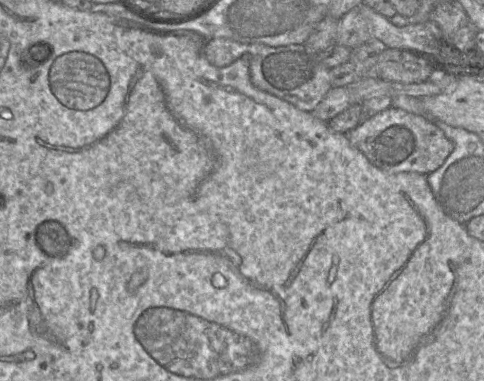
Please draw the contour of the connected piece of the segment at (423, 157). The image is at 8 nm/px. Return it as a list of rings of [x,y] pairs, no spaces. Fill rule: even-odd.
[[[393,106],[360,123],[347,136],[351,145],[373,166],[388,174],[417,172],[428,175],[442,166],[454,149],[454,143],[435,124]]]

